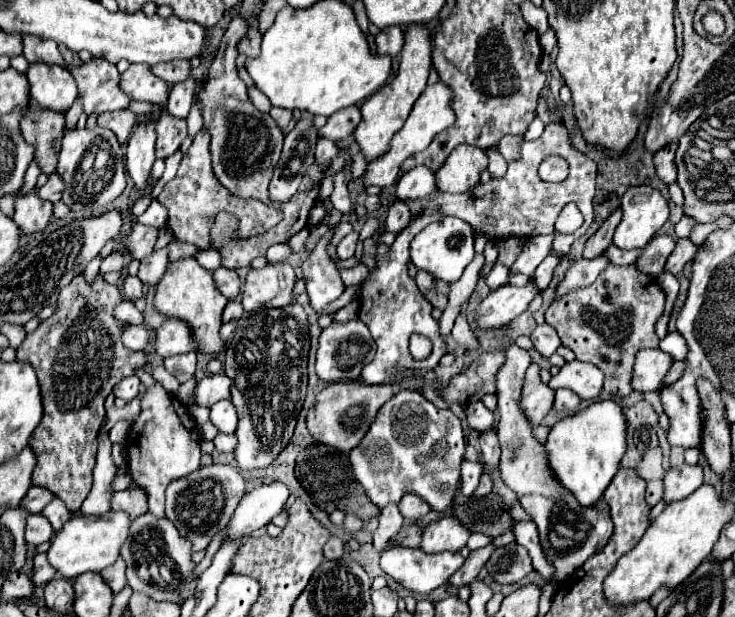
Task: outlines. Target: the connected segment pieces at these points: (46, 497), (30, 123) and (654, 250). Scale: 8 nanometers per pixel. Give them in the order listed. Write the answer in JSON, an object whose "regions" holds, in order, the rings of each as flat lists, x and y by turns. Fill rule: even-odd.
{"regions":[[[32,486,26,496,22,498,20,502,20,508,28,510,30,514,40,514,44,510,44,506,54,498,54,494,46,488,38,488,38,486]],[[30,106,26,118,22,120,22,134,36,146,36,162,46,174,52,174,56,170,58,146,64,134,64,116]],[[652,238,652,242,646,244,646,248,636,260,638,270,642,270,642,274,654,274,654,278,658,278,674,246,674,238]]]}

